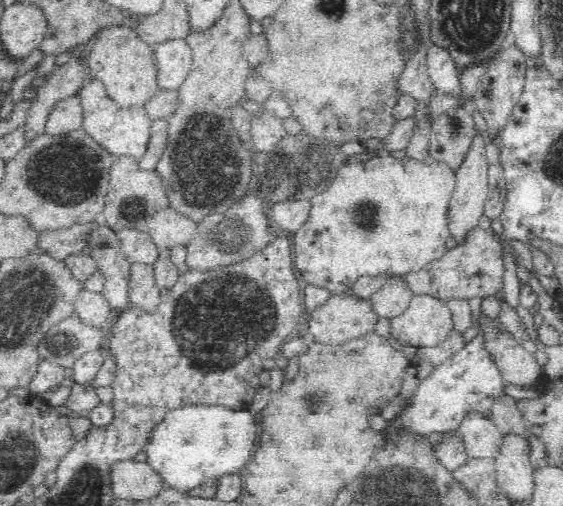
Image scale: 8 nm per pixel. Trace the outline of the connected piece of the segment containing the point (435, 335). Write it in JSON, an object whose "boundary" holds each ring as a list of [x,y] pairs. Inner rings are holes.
{"boundary":[[[414,294],[409,307],[398,317],[394,316],[391,321],[391,335],[404,347],[411,344],[419,347],[435,347],[448,337],[453,330],[452,313],[447,302],[429,295]]]}

